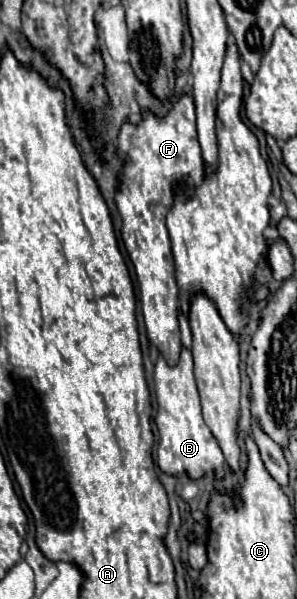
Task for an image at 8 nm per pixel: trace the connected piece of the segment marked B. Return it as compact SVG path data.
M182 346L180 360L176 366L168 366L166 360L158 356L154 366L154 388L156 388L156 400L158 400L158 412L154 422L160 434L158 466L172 476L186 472L190 478L202 478L206 474L224 478L224 454L218 442L214 442L210 428L202 420L200 398L194 382L192 358L188 348Z

